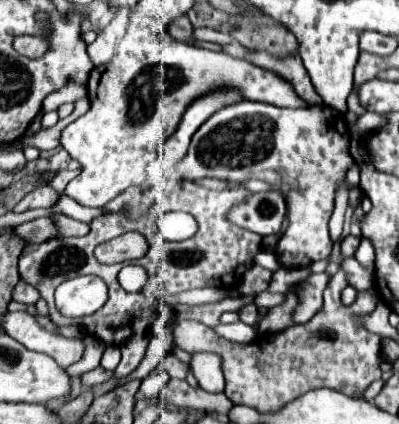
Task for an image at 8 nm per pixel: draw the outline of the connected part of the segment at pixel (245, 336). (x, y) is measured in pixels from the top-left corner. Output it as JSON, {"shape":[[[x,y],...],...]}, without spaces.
{"shape":[[[241,321],[231,323],[231,325],[217,325],[215,333],[223,339],[231,339],[231,341],[237,341],[237,343],[249,343],[249,341],[255,341],[259,337],[257,329],[241,323]]]}

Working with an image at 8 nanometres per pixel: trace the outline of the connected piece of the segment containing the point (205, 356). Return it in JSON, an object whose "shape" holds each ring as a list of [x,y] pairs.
{"shape":[[[191,353],[191,373],[199,381],[199,387],[209,393],[221,393],[225,389],[223,369],[221,369],[221,357],[217,353]]]}

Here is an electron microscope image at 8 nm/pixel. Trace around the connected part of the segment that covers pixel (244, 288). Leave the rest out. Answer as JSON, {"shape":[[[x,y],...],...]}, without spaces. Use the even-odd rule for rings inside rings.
{"shape":[[[254,265],[241,277],[239,289],[243,295],[259,295],[269,287],[271,277],[273,277],[273,271],[267,271],[261,266]]]}

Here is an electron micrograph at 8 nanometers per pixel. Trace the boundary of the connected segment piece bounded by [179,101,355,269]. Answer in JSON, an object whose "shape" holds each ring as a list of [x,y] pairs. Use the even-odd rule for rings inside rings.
{"shape":[[[239,101],[219,109],[209,117],[191,139],[191,149],[187,157],[179,163],[179,173],[183,179],[201,179],[215,177],[225,181],[249,181],[261,179],[269,183],[277,193],[287,201],[287,229],[277,241],[275,257],[279,265],[287,269],[298,269],[310,266],[313,261],[327,259],[333,241],[329,237],[329,217],[335,209],[335,193],[341,183],[345,183],[347,171],[353,167],[355,159],[349,153],[349,129],[341,113],[329,105],[309,105],[299,109],[281,109],[275,105]]]}

